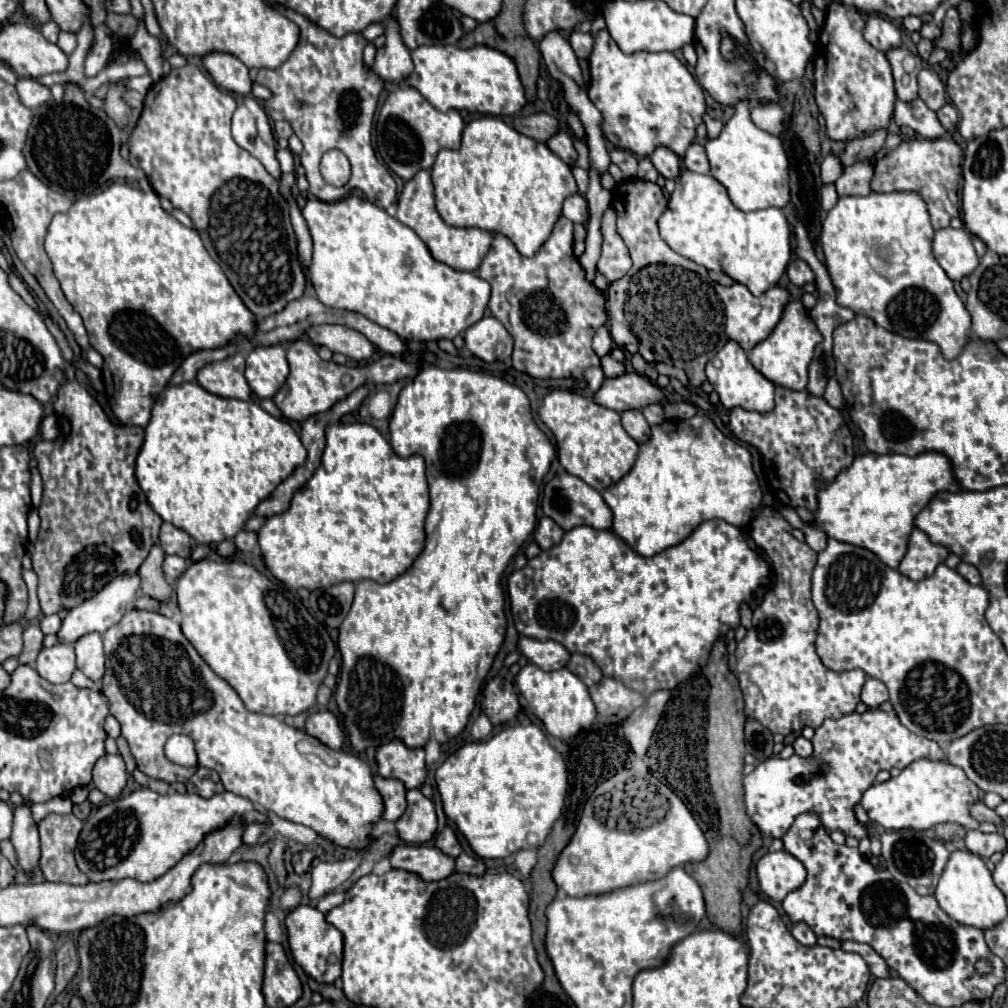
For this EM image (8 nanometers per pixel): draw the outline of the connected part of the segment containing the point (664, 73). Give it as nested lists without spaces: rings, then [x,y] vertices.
[[[600,30],[594,38],[594,50],[588,58],[590,64],[590,88],[588,98],[604,116],[604,136],[616,148],[630,150],[632,154],[644,158],[654,152],[656,146],[666,146],[674,154],[684,156],[688,144],[692,144],[696,136],[696,128],[702,124],[702,116],[706,112],[704,92],[688,68],[672,54],[672,52],[638,52],[624,54],[618,44],[610,38],[606,30]]]

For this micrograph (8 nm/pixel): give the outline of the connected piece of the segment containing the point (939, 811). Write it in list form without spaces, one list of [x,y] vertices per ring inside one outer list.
[[[914,760],[906,766],[896,778],[890,778],[882,784],[872,784],[864,796],[862,806],[868,812],[870,820],[884,830],[930,830],[942,822],[962,824],[966,830],[976,830],[980,826],[978,820],[972,818],[970,808],[980,802],[984,792],[968,780],[962,768],[948,764],[948,760]]]

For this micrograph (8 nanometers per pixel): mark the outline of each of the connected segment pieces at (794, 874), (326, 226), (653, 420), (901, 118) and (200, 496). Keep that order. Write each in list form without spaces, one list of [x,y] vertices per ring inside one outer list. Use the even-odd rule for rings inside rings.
[[[786,850],[762,856],[758,860],[756,872],[762,892],[776,902],[782,902],[790,892],[798,890],[806,880],[804,864]]]
[[[348,196],[338,202],[308,200],[302,208],[302,216],[312,236],[312,262],[308,266],[308,278],[314,286],[316,298],[324,306],[358,312],[378,326],[392,330],[402,340],[418,342],[440,338],[452,340],[484,316],[490,300],[490,284],[474,272],[454,270],[432,258],[428,246],[412,228],[390,216],[386,210],[376,208],[372,202],[358,196]]]
[[[660,404],[646,406],[646,408],[642,410],[642,414],[644,414],[644,418],[648,420],[650,426],[656,426],[656,424],[662,424],[662,422],[664,422],[664,410],[662,410]]]
[[[920,98],[912,102],[896,100],[894,120],[898,126],[914,128],[924,138],[940,138],[946,134],[944,126],[936,118],[936,112],[932,112]]]
[[[186,382],[168,386],[156,396],[144,444],[136,460],[136,478],[150,506],[162,520],[188,532],[198,544],[214,546],[234,538],[252,516],[256,504],[268,500],[268,492],[272,492],[280,480],[286,480],[304,460],[306,448],[288,420],[270,416],[256,402],[222,398],[206,392],[198,382]]]

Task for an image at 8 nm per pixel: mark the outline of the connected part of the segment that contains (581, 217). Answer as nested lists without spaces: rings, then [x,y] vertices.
[[[580,194],[570,196],[570,198],[564,202],[562,214],[564,214],[568,220],[572,220],[572,222],[586,224],[586,222],[588,222],[588,204],[586,204],[584,196],[580,196]]]

